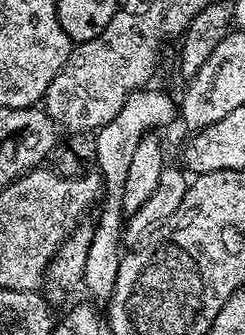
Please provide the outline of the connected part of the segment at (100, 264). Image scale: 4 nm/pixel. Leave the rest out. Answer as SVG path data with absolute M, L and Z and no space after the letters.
M144 88L128 96L119 114L96 131L96 169L101 173L102 195L98 205L97 220L94 221L91 246L87 250L87 261L84 267L84 289L89 290L101 302L108 301L114 292L115 278L118 277L119 262L123 255L123 237L125 213L123 212L123 188L127 182L128 167L132 155L142 139L157 128L169 125L177 118L177 104L159 90Z

